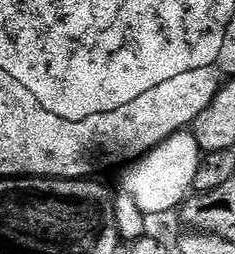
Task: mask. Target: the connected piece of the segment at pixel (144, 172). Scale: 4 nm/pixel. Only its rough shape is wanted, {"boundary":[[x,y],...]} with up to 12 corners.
{"boundary":[[172,133],[123,178],[146,217],[180,209],[203,151]]}

